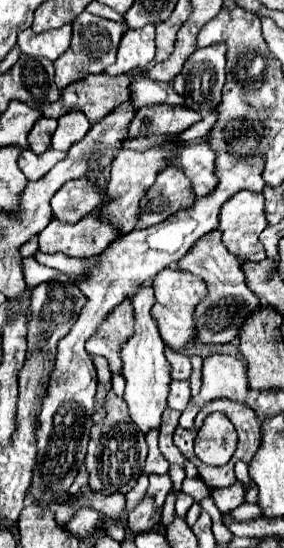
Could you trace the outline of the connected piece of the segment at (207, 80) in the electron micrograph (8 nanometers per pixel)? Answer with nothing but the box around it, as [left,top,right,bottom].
[172,44,226,116]

